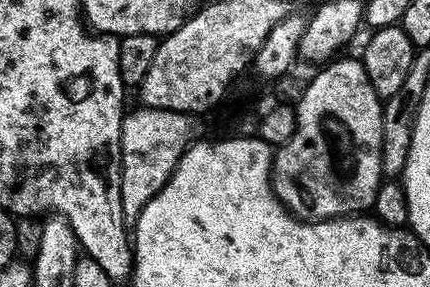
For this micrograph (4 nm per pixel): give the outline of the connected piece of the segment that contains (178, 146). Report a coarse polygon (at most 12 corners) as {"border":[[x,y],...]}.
{"border":[[193,116],[122,118],[122,210],[137,215],[195,140]]}

